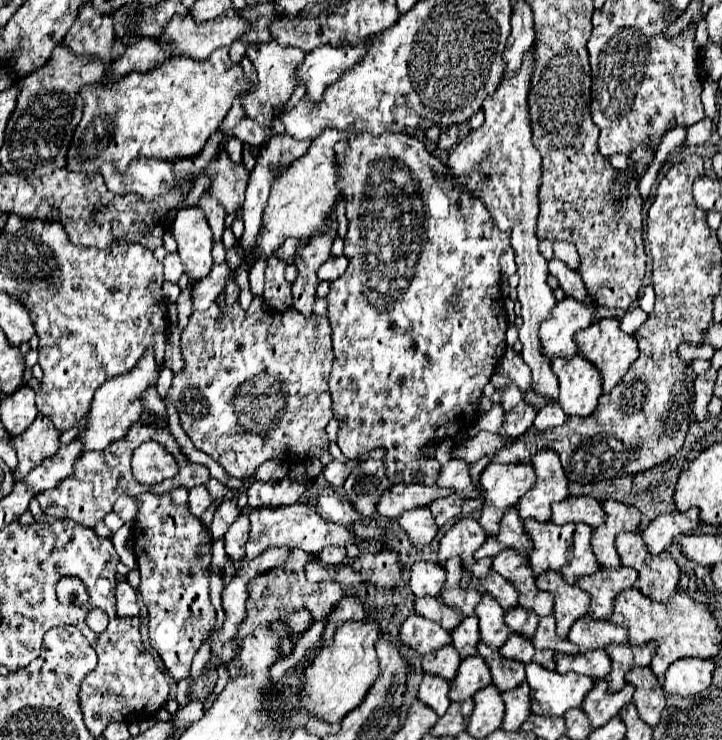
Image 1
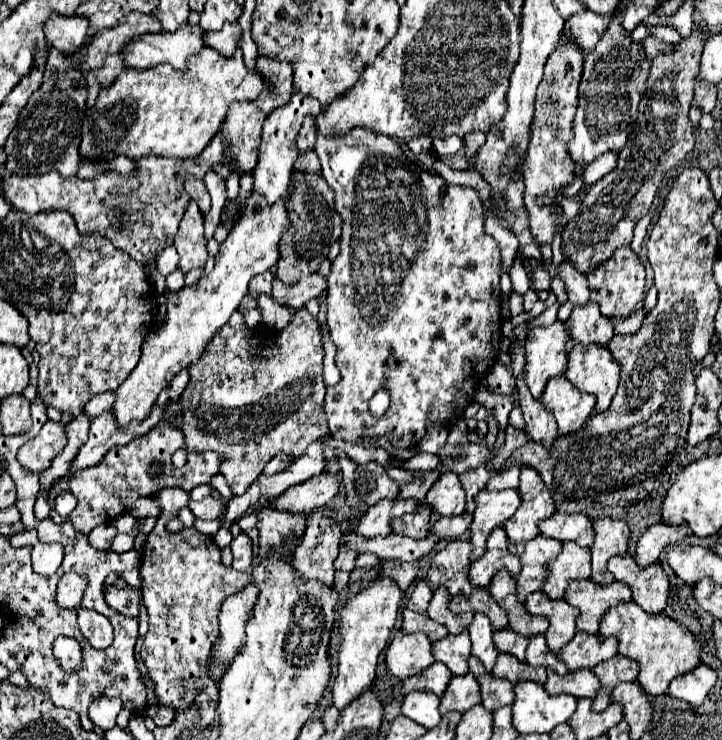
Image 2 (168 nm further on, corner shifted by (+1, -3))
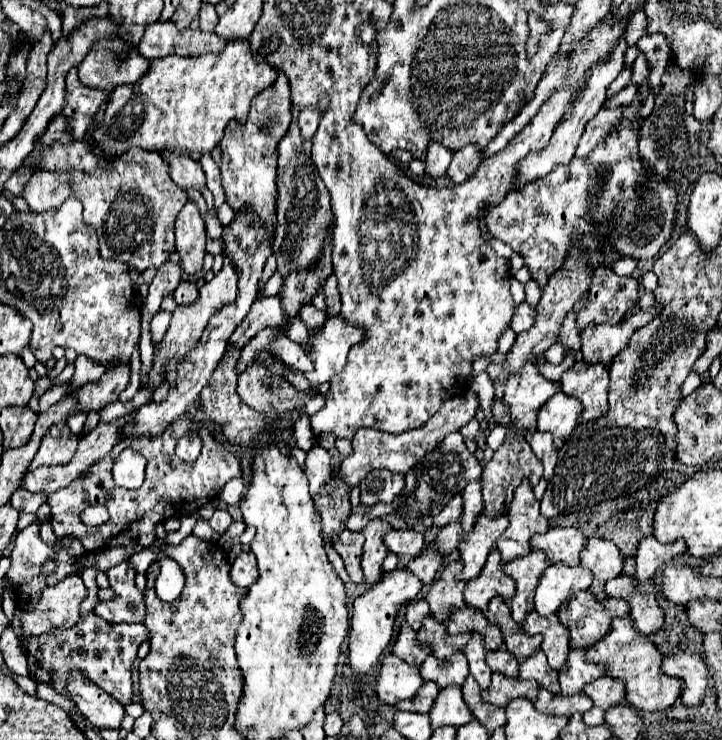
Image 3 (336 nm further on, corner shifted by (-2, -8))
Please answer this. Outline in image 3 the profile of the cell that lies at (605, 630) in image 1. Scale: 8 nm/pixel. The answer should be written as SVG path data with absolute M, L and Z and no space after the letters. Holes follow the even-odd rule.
M572 650L568 654L566 668L560 672L560 688L564 696L582 692L588 682L604 676L604 664L590 664L584 660L584 650Z

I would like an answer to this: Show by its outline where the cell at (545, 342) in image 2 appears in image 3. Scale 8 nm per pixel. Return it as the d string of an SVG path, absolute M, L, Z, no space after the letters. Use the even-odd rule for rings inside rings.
M528 362L516 376L510 376L504 388L502 402L508 406L510 424L516 434L526 436L526 432L536 430L536 414L544 402L556 394L560 386L554 386L540 376L538 366Z

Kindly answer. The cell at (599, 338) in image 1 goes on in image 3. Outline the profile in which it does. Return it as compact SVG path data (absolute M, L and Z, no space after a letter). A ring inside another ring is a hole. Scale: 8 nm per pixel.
M576 362L564 376L562 376L562 392L568 396L574 396L582 402L584 410L580 416L580 422L590 422L596 418L602 418L608 412L608 370L602 364L586 364Z

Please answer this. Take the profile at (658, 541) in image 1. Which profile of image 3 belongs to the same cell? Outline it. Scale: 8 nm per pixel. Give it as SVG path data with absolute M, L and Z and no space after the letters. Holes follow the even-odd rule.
M654 536L644 538L638 546L638 554L636 554L636 580L642 584L650 578L654 578L656 570L670 562L674 556L684 554L687 546L684 540L676 540L673 543L663 544L658 542Z

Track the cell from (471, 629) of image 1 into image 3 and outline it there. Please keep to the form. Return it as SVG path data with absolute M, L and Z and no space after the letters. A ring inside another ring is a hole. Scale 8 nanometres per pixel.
M462 652L452 654L450 660L438 660L432 654L422 662L420 666L420 676L424 682L436 682L438 688L446 686L462 686L466 676L468 676L468 662Z

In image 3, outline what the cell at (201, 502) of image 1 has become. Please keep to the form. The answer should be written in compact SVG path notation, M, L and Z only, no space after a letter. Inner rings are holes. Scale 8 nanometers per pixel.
M214 510L214 516L210 518L210 526L214 532L224 534L230 524L232 524L232 516L226 510Z

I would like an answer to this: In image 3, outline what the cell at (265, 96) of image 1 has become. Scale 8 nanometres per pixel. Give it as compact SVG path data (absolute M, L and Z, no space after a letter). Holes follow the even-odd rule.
M278 72L278 80L266 90L260 92L250 106L250 114L248 114L248 122L246 126L238 124L238 122L230 122L226 126L226 132L220 140L220 148L222 148L222 186L224 186L224 194L226 194L226 202L232 206L234 214L242 212L242 210L252 210L260 216L262 224L268 228L270 232L270 242L274 240L274 228L276 228L276 146L280 142L280 138L286 134L288 126L290 126L290 84L284 72Z

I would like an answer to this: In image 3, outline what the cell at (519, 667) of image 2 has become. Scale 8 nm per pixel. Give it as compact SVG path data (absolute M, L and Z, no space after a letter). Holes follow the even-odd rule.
M492 674L492 684L482 692L482 700L504 708L514 698L536 700L536 692L538 692L536 682L524 682L516 678L506 678L502 674Z

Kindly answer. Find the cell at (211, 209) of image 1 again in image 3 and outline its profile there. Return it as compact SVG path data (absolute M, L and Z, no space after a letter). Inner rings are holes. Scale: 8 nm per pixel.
M158 150L158 154L168 162L172 180L184 190L184 188L200 188L206 185L206 176L202 172L202 166L198 160L192 160L188 156L170 152L170 150Z

